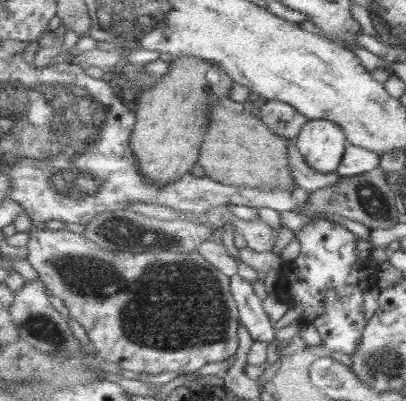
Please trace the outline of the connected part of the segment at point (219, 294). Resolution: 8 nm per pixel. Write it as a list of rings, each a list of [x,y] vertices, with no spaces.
[[[32,228],[29,231],[30,239],[27,243],[27,260],[32,268],[37,272],[46,288],[66,305],[69,316],[77,321],[85,330],[86,336],[97,349],[97,353],[105,359],[105,362],[118,364],[121,369],[133,371],[134,373],[161,374],[161,372],[193,373],[203,368],[206,364],[226,361],[229,356],[235,355],[239,348],[239,325],[241,323],[238,302],[234,299],[231,290],[230,278],[218,270],[211,262],[207,262],[201,254],[197,252],[143,252],[132,253],[129,251],[109,250],[107,247],[95,244],[91,239],[83,236],[82,233],[63,230],[49,230],[47,228]]]

